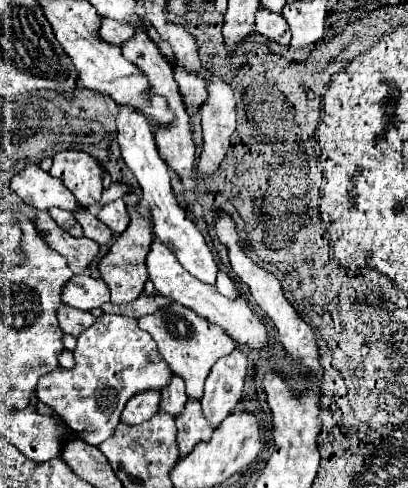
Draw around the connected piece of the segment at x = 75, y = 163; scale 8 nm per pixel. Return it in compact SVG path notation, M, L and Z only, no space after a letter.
M74 149L60 151L54 155L50 173L64 181L64 185L74 193L80 205L90 207L100 201L102 167L92 155Z

